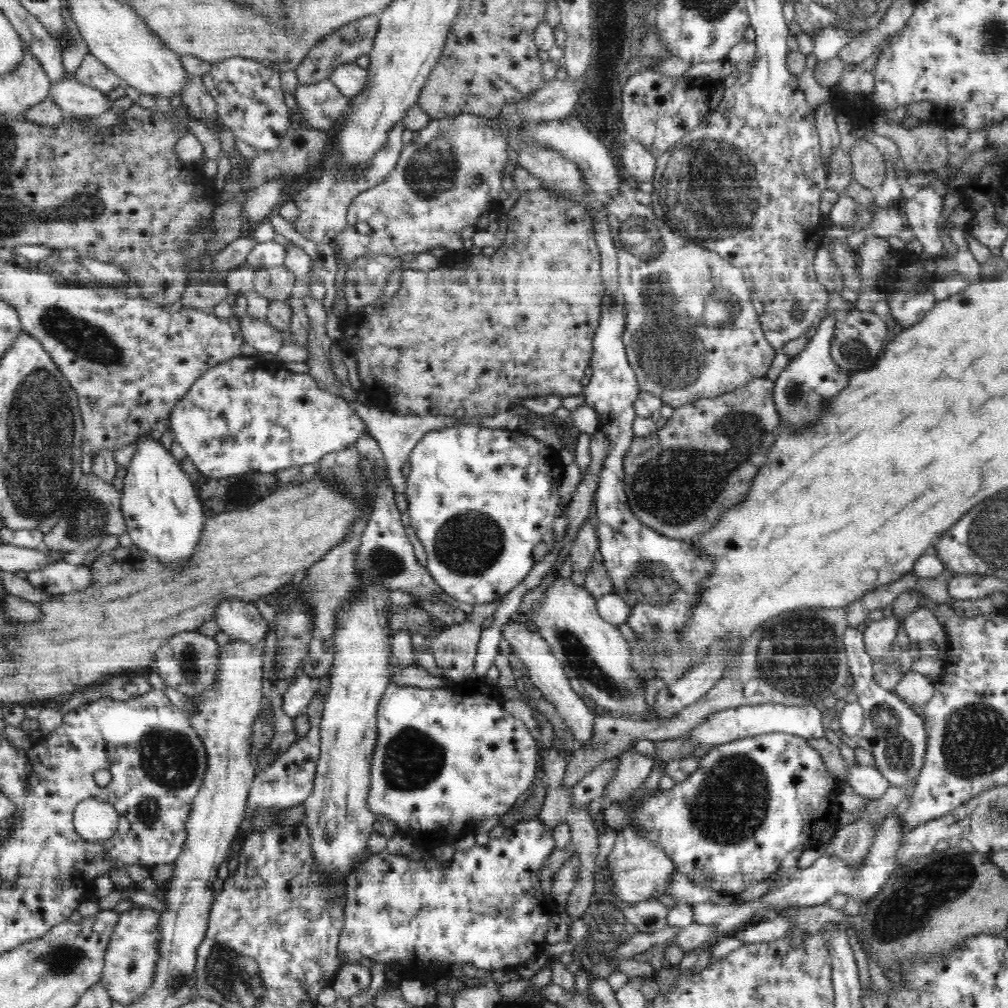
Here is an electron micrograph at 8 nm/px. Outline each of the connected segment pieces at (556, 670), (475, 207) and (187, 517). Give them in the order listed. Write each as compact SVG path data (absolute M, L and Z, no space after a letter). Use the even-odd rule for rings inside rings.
M508 622L501 628L501 635L506 642L512 646L514 654L528 668L529 677L531 680L531 688L536 695L544 701L549 701L558 711L560 717L563 718L567 728L571 730L571 735L578 746L583 746L594 738L593 722L596 713L590 712L588 703L574 692L570 685L570 680L566 678L566 673L563 671L562 664L555 658L554 653L550 650L548 643L541 637L540 634L530 631L530 629L522 624L514 624Z
M457 115L450 119L431 120L428 126L414 132L414 138L404 144L396 166L388 176L374 188L358 194L347 212L346 228L335 236L337 251L335 256L342 257L350 266L359 257L390 256L401 257L412 252L420 255L436 246L449 251L463 250L462 231L475 226L478 217L486 210L499 211L503 205L498 194L502 192L502 176L508 162L508 143L495 120L477 115ZM358 222L366 222L372 234L361 234L356 229Z
M140 435L134 444L134 458L127 468L121 491L121 510L131 542L148 555L169 564L174 571L185 565L208 520L190 478L186 478L179 463L168 454L160 440Z

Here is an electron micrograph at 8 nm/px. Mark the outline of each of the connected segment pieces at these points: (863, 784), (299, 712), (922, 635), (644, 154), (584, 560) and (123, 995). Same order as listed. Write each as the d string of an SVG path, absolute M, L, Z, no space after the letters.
M858 763L848 765L843 779L850 784L856 794L869 800L878 800L890 787L890 783L878 769Z
M298 672L295 679L286 687L284 714L296 718L307 714L307 708L316 690L316 684L304 672Z
M919 606L914 609L902 624L910 640L915 640L920 644L933 644L943 652L950 645L938 617L928 607Z
M627 138L621 152L622 164L628 174L635 177L637 184L651 182L655 174L656 157L634 139Z
M593 515L590 519L578 530L578 536L574 537L573 543L570 547L569 556L571 558L572 568L580 569L581 574L589 571L593 565L593 558L598 551L598 534L597 534L598 520Z
M137 905L119 916L118 924L112 932L101 982L111 998L125 1006L138 1000L142 992L154 982L155 964L158 962L158 945L162 940L159 934L158 911L147 906Z

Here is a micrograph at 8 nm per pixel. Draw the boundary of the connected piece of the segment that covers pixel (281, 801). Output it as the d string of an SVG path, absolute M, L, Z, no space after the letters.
M310 726L306 736L302 740L297 740L285 753L277 757L272 766L257 771L257 775L254 776L254 780L250 784L249 804L245 814L246 824L242 824L244 830L250 828L253 816L260 809L292 807L298 810L301 807L313 789L315 768L320 751L321 735L319 734L319 727Z

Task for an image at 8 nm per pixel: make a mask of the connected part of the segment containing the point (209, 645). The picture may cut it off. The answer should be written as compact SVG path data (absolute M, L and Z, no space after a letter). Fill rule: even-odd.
M196 631L179 632L175 634L165 645L162 645L153 658L159 676L165 684L182 692L186 696L202 696L208 689L214 686L217 679L218 643L214 638Z

